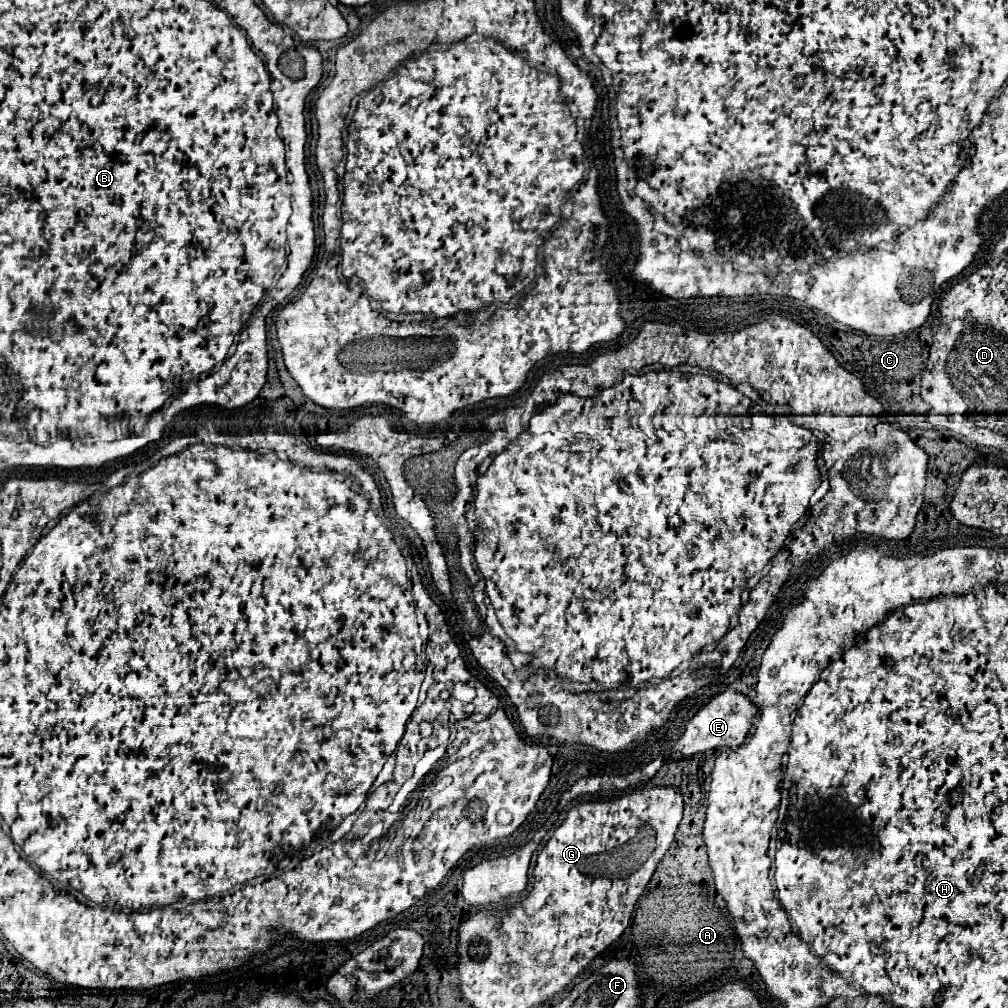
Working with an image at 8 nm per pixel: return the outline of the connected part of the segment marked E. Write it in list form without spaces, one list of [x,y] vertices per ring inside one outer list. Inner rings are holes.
[[[726,690],[726,692],[718,694],[716,698],[712,698],[706,706],[702,706],[692,716],[692,720],[686,724],[686,730],[680,736],[680,740],[674,744],[674,748],[676,748],[676,752],[680,752],[683,758],[714,750],[714,748],[736,748],[744,742],[756,716],[758,716],[758,708],[742,692]]]

